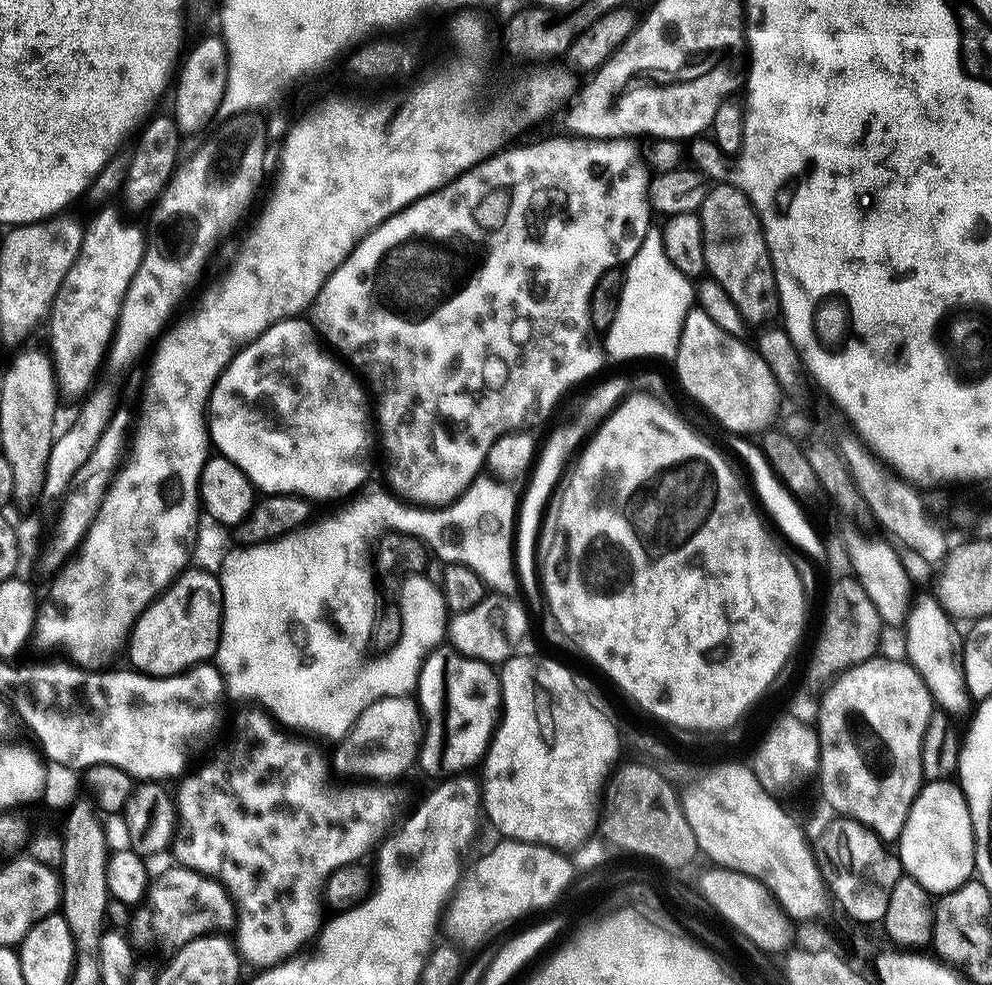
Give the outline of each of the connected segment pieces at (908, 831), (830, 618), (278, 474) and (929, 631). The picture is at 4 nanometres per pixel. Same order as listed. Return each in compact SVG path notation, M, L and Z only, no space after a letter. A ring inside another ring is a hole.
M929 780L910 806L906 826L898 841L901 869L913 876L930 894L958 890L976 871L976 843L970 810L959 783ZM900 847L900 848L899 848Z
M851 575L834 581L828 588L828 597L824 600L824 621L821 622L820 633L816 636L812 657L806 661L806 668L812 671L812 676L807 676L807 678L825 689L847 668L853 668L873 659L877 655L876 647L880 644L880 628L882 629L882 621L878 610L874 610L874 602L870 602L870 594L866 594L866 590L862 590L860 583Z
M307 319L277 320L258 339L240 349L217 378L206 413L211 447L241 468L252 487L261 493L291 494L309 502L351 497L365 487L372 440L374 444L373 433L368 433L370 396L359 382L357 373L325 347Z
M931 595L909 607L908 615L902 625L906 659L926 682L928 693L943 711L949 714L964 712L970 708L968 687L964 681L964 636L959 632L957 621L948 615L940 605L939 599Z

